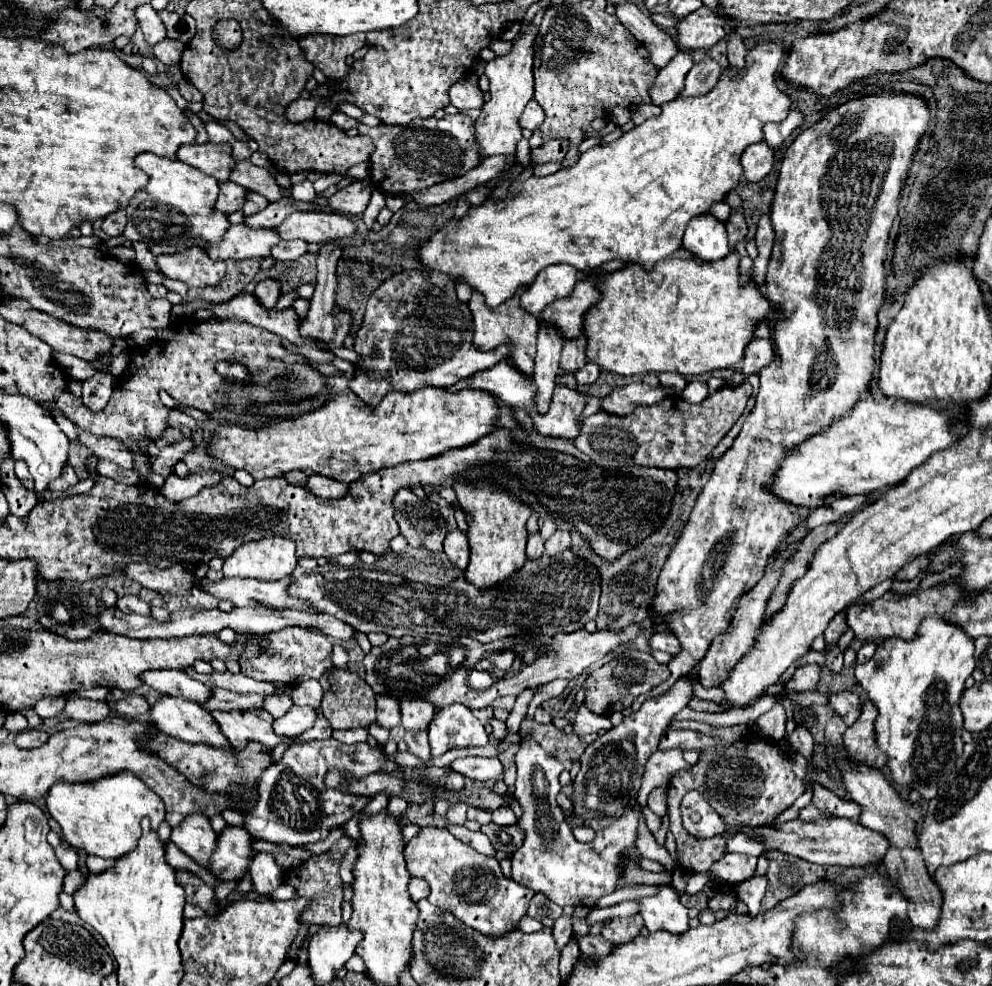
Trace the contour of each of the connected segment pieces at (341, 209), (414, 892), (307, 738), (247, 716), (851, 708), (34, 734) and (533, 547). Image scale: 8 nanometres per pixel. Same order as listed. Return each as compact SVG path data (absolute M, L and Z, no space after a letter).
M367 180L363 182L351 182L343 188L339 188L329 200L329 208L337 214L347 214L347 216L357 216L363 214L371 198L371 184Z
M413 878L411 884L409 884L409 894L415 902L419 902L421 898L427 898L429 896L429 886L427 882L423 882L423 878Z
M319 714L319 718L315 720L315 726L311 726L311 730L305 730L303 736L299 736L299 742L311 742L311 740L323 740L331 736L331 726L327 722L327 718L323 718L323 714Z
M261 708L253 710L233 710L233 712L219 712L215 710L211 714L219 726L219 730L225 734L225 738L235 748L245 748L247 742L259 742L265 748L275 748L279 742L283 742L283 736L277 736L271 730L273 716Z
M839 692L833 694L829 698L829 706L835 708L837 712L841 712L839 716L843 718L843 722L847 722L849 726L859 718L861 714L861 698L853 692Z
M25 730L15 736L15 746L17 748L39 748L47 742L49 734L43 730Z
M539 532L527 536L527 558L539 558L543 554L543 538Z

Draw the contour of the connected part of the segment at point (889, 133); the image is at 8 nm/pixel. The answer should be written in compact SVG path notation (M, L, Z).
M895 92L867 96L831 110L815 126L803 130L785 150L769 214L775 244L763 288L763 296L777 310L777 316L767 318L777 360L759 372L761 386L755 406L733 446L717 460L709 482L697 496L691 516L657 578L651 614L671 626L683 652L675 654L669 662L671 678L655 686L649 696L667 692L681 676L689 674L703 660L715 634L723 634L727 624L731 624L737 600L759 582L765 574L769 556L801 522L801 508L777 500L765 490L765 482L769 482L779 468L783 454L813 434L829 428L831 420L841 418L851 410L869 386L875 366L873 348L877 312L883 304L885 292L883 262L887 238L897 216L903 180L913 164L913 154L929 118L929 108L919 96Z

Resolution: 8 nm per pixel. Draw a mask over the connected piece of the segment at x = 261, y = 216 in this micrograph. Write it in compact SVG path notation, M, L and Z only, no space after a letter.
M281 198L279 202L271 202L265 210L259 210L259 214L245 216L243 222L255 228L277 228L289 214L307 212L307 210L317 210L317 208L309 202L287 202L287 198Z

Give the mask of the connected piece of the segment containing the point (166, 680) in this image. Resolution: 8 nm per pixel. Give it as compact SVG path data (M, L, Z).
M151 670L143 674L143 684L151 686L153 690L161 694L171 694L171 696L181 696L187 700L193 700L197 704L203 704L209 700L209 688L199 682L189 678L181 670Z

